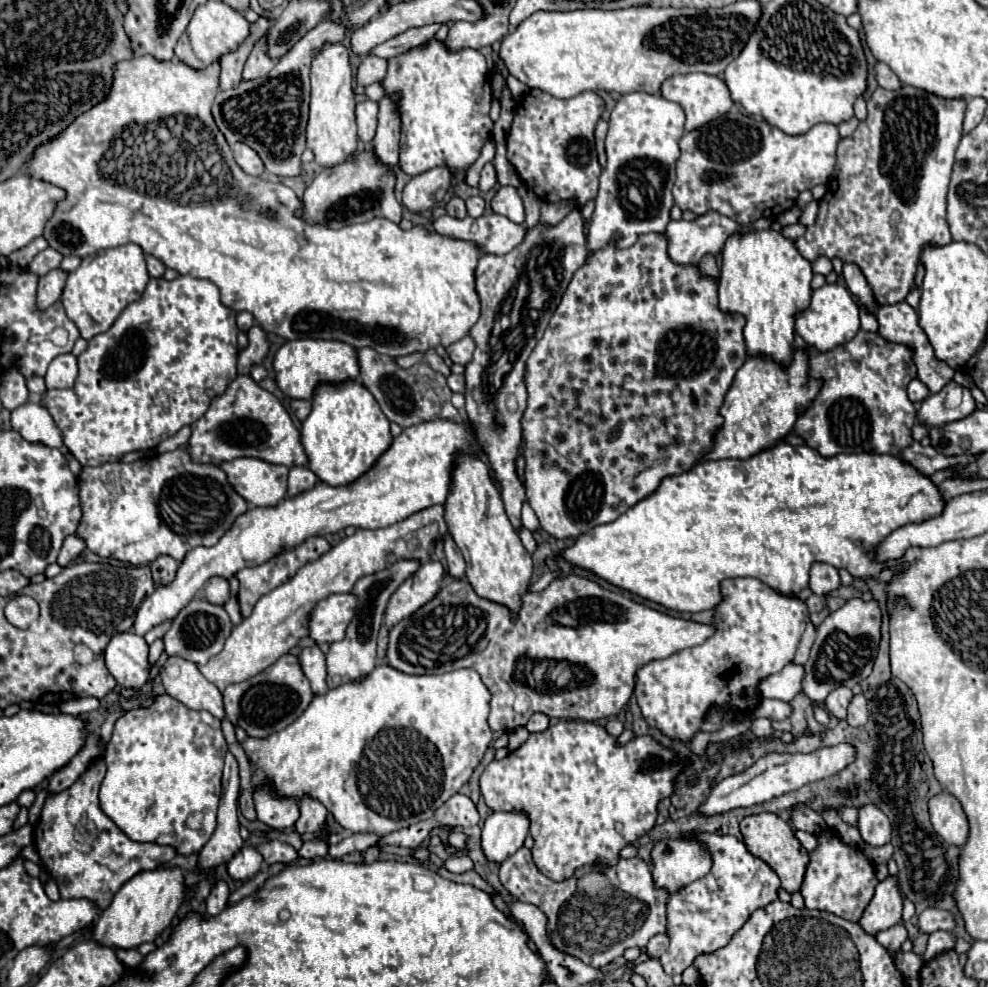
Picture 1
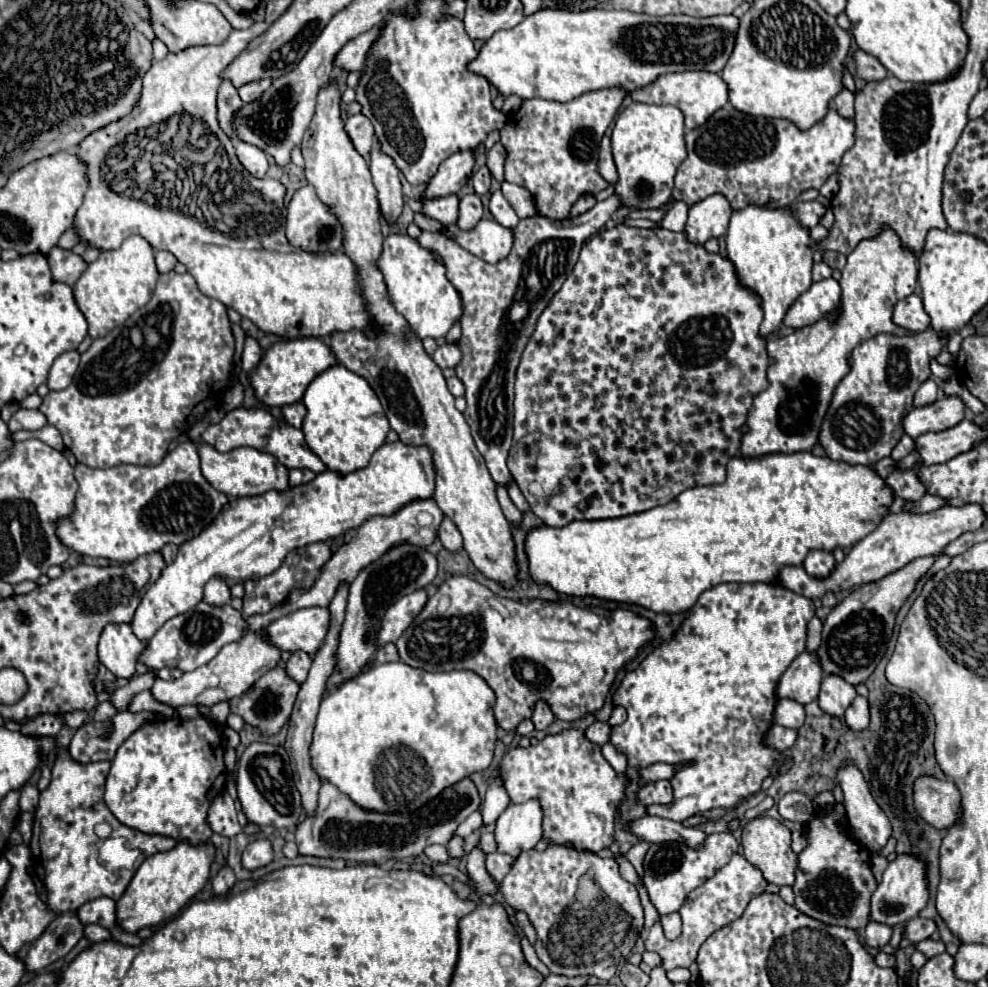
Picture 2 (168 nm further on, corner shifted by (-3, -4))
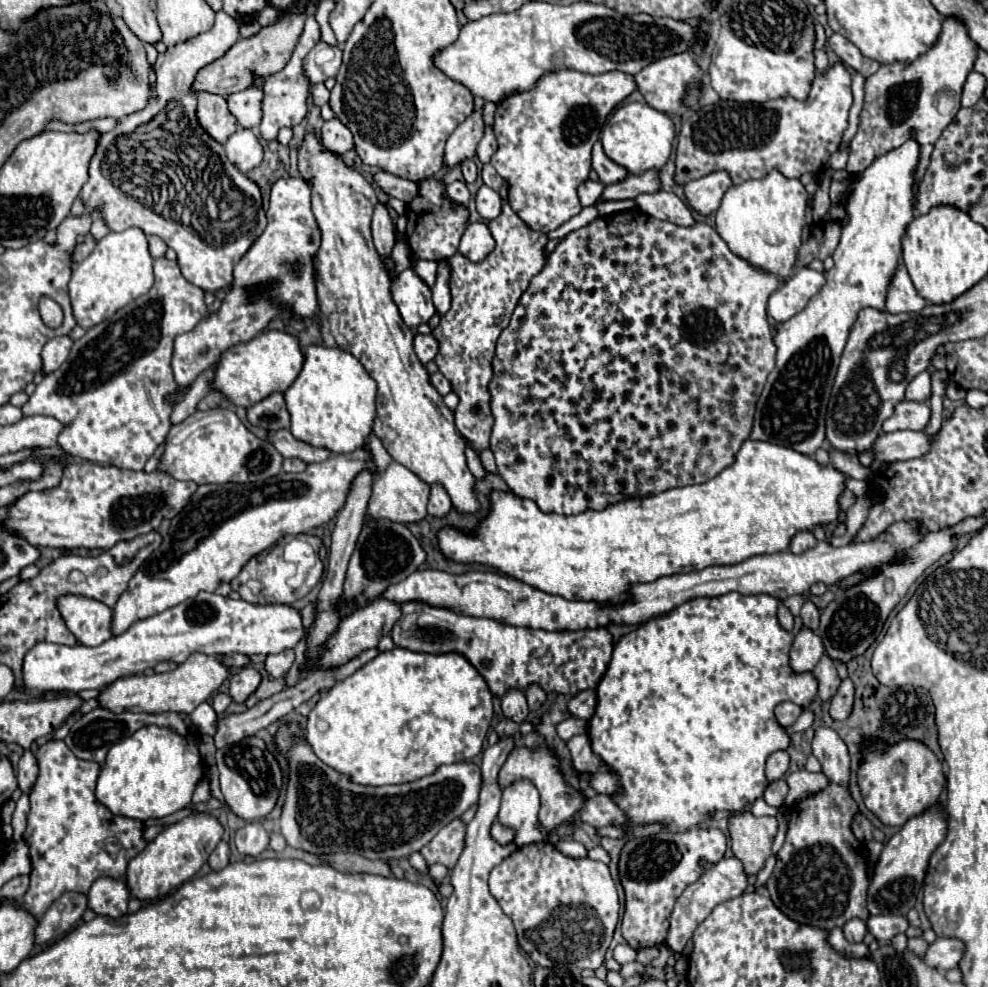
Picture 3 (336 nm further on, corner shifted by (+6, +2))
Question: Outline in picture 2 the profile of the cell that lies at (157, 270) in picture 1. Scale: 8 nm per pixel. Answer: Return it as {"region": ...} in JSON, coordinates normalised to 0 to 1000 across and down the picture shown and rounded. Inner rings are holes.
{"region":[[[157,254],[157,266],[159,266],[161,277],[171,277],[175,275],[179,262],[171,254]]]}

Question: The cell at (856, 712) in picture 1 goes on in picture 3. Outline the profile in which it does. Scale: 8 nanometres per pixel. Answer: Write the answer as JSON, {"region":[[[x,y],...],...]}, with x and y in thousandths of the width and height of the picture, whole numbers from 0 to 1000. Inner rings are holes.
{"region":[[[856,686],[852,688],[846,704],[840,710],[840,726],[842,728],[858,728],[858,724],[862,722],[862,712],[864,712],[864,692]]]}

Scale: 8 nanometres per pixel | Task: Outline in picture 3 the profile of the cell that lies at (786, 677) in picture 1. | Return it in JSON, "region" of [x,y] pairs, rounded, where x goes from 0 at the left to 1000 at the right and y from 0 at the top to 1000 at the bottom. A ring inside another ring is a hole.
{"region":[[[812,635],[810,641],[804,645],[804,653],[800,660],[800,674],[804,680],[822,680],[828,668],[834,664],[834,653],[830,651],[830,645],[818,637]]]}

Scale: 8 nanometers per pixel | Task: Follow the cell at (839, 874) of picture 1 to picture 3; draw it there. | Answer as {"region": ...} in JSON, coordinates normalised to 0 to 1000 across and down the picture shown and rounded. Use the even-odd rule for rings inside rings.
{"region":[[[838,793],[836,799],[812,810],[800,820],[794,858],[785,866],[785,878],[775,895],[781,915],[802,933],[844,941],[868,929],[881,929],[877,921],[879,876],[870,852],[862,844],[868,816],[856,797]]]}

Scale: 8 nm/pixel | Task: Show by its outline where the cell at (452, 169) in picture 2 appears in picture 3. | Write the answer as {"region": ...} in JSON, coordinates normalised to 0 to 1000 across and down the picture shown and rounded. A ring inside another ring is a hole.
{"region":[[[488,110],[480,112],[470,125],[466,125],[451,145],[449,165],[460,169],[460,167],[468,165],[472,159],[480,159],[482,147],[490,137],[490,129],[492,127],[490,127],[490,119],[488,119]]]}

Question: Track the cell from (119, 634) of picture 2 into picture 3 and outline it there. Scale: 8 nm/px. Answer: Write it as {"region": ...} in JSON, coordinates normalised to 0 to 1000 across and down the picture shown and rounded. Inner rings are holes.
{"region":[[[61,603],[57,613],[71,641],[85,653],[101,653],[111,647],[113,617],[103,609],[89,607],[83,603]]]}

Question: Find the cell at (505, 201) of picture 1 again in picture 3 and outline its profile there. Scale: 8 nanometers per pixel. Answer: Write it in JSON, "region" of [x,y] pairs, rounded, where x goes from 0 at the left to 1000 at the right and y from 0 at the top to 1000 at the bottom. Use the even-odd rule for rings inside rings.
{"region":[[[488,187],[484,191],[484,198],[482,198],[482,212],[486,216],[486,220],[490,222],[502,222],[506,218],[506,210],[508,210],[508,202],[502,194],[498,194],[496,189]]]}

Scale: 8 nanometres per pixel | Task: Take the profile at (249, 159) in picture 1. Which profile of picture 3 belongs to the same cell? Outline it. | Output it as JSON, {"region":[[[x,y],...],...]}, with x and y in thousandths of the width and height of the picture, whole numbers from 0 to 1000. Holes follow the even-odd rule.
{"region":[[[241,131],[229,145],[229,159],[233,165],[243,171],[245,175],[251,175],[253,171],[261,169],[265,163],[265,147],[257,133],[253,131]]]}

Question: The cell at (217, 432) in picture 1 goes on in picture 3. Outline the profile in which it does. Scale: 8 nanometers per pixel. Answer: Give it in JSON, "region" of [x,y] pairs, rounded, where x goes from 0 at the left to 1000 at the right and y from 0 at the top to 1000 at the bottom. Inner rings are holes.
{"region":[[[283,435],[273,439],[273,449],[281,455],[285,463],[302,463],[310,469],[324,469],[332,465],[336,459],[326,453],[316,453],[304,445],[300,445],[291,435]]]}

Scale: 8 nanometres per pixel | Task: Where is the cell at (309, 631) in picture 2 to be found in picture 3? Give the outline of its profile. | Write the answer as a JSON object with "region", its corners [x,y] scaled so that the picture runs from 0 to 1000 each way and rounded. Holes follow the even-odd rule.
{"region":[[[200,601],[198,607],[190,607],[178,615],[172,615],[156,625],[144,627],[134,631],[130,639],[126,639],[119,645],[113,645],[105,649],[99,656],[87,656],[87,653],[57,653],[57,651],[38,651],[28,660],[24,666],[24,676],[22,676],[22,688],[24,688],[24,698],[26,700],[36,700],[36,702],[79,702],[85,698],[101,698],[119,686],[126,684],[136,684],[144,682],[150,676],[156,676],[162,670],[178,670],[186,672],[194,662],[206,662],[206,664],[235,664],[235,662],[265,662],[265,664],[275,664],[283,662],[287,658],[296,658],[306,645],[308,645],[308,635],[304,621],[294,615],[294,613],[257,613],[245,607],[233,607],[225,605],[219,601]]]}

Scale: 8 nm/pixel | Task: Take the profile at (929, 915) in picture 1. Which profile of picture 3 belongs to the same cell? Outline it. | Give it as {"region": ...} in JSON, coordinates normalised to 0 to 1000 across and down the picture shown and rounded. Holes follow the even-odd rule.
{"region":[[[883,927],[877,933],[879,945],[883,945],[889,953],[891,951],[903,951],[907,945],[915,945],[919,941],[919,931],[909,927]]]}

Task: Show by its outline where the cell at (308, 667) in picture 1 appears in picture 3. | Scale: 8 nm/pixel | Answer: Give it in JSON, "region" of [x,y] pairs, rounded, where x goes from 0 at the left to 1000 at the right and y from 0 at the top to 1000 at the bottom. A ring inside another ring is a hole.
{"region":[[[291,658],[291,660],[285,660],[285,662],[279,662],[279,664],[271,664],[267,674],[269,674],[269,680],[275,684],[275,686],[285,686],[289,684],[289,680],[294,678],[294,674],[298,672],[298,660]]]}

